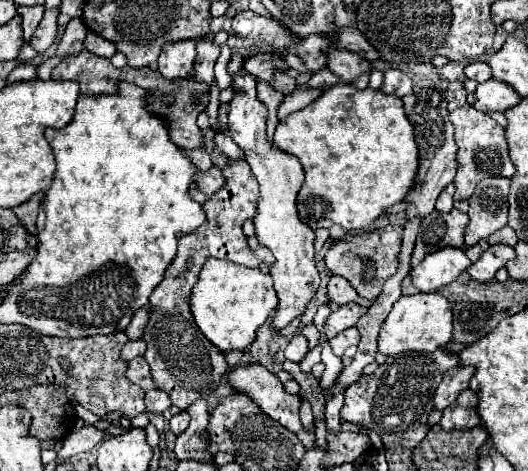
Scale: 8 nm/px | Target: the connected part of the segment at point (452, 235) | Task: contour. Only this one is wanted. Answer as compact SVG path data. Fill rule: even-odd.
M452 209L448 213L432 211L422 219L420 233L412 251L412 265L418 265L424 255L440 251L444 247L464 247L464 231L468 227L468 215Z

